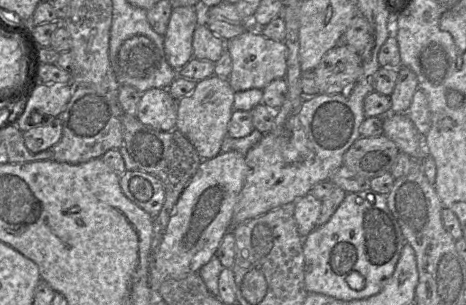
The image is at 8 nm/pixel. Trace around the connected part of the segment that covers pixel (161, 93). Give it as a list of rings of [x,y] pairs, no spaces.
[[[149,89],[141,95],[136,117],[155,130],[172,131],[177,122],[177,100],[168,89]]]

